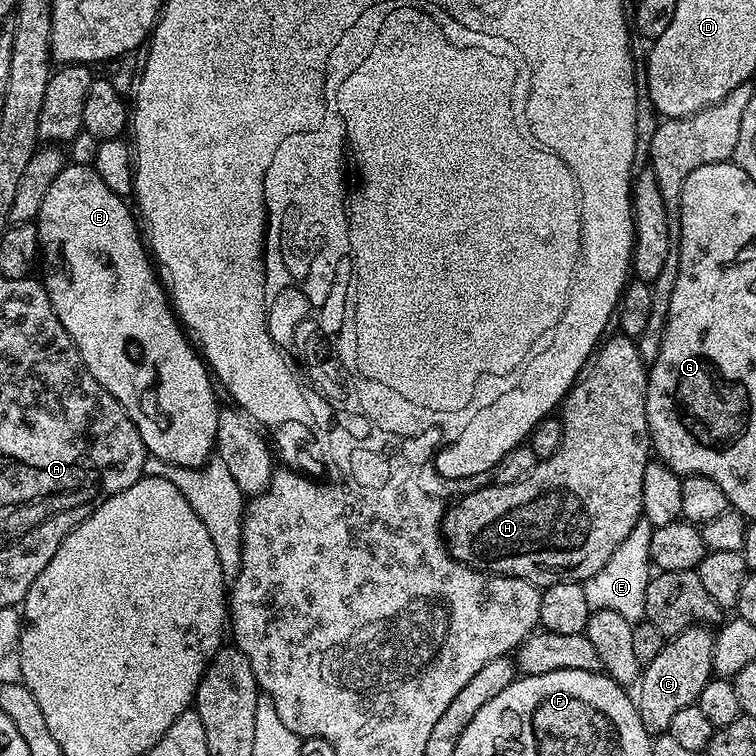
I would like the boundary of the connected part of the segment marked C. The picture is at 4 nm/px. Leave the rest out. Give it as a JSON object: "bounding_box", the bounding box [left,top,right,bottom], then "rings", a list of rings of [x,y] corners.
{"bounding_box":[634,626,714,733],"rings":[[[697,626],[682,630],[676,636],[671,637],[664,643],[662,650],[658,650],[658,658],[654,658],[654,662],[643,665],[634,699],[638,714],[642,718],[642,726],[648,733],[667,733],[670,718],[674,718],[678,710],[699,701],[702,686],[706,686],[714,676],[713,658],[713,633],[707,627]]]}

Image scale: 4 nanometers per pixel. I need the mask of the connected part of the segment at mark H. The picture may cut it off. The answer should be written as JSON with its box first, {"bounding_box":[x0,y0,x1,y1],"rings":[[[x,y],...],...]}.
{"bounding_box":[442,334,652,586],"rings":[[[623,334],[615,335],[609,335],[592,353],[591,358],[582,366],[575,384],[564,397],[562,407],[558,412],[558,419],[562,424],[562,442],[555,454],[548,460],[540,460],[535,470],[526,474],[518,482],[513,484],[489,483],[489,488],[480,488],[477,492],[462,497],[453,508],[451,505],[450,510],[445,511],[442,535],[449,556],[453,556],[454,559],[462,562],[468,568],[475,568],[478,572],[486,572],[494,576],[513,576],[537,586],[547,586],[557,584],[560,580],[583,582],[590,579],[594,574],[598,574],[598,570],[602,570],[602,566],[606,566],[610,554],[614,554],[614,550],[618,550],[618,546],[622,546],[626,534],[630,534],[632,527],[642,518],[644,510],[642,506],[642,474],[646,474],[646,466],[650,463],[652,435],[648,432],[648,415],[646,414],[648,368],[640,356],[637,341],[633,337]]]}

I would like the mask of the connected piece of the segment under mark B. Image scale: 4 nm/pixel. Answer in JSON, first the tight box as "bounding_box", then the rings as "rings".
{"bounding_box":[34,162,220,468],"rings":[[[71,162],[65,163],[64,169],[58,174],[58,178],[54,178],[54,182],[50,182],[50,186],[42,198],[42,210],[36,215],[34,221],[38,230],[38,238],[40,239],[42,264],[43,267],[44,264],[48,267],[48,273],[42,276],[42,283],[46,291],[48,291],[48,297],[58,322],[62,322],[66,334],[70,334],[70,338],[74,342],[74,346],[78,350],[86,370],[90,370],[90,374],[94,374],[94,382],[98,382],[98,386],[102,386],[119,402],[122,410],[126,410],[130,422],[134,422],[138,434],[142,434],[142,442],[145,449],[151,455],[183,468],[203,468],[213,455],[216,446],[216,435],[218,434],[218,414],[220,408],[218,403],[216,404],[216,392],[212,389],[214,380],[210,375],[207,363],[201,359],[197,349],[190,343],[189,337],[186,335],[185,329],[182,327],[181,321],[170,303],[169,293],[166,291],[165,285],[162,283],[153,261],[150,259],[149,249],[142,239],[142,232],[138,227],[137,217],[134,215],[134,212],[134,217],[132,217],[131,210],[124,204],[127,204],[125,197],[114,194],[114,190],[110,190],[110,186],[106,186],[106,182],[102,182],[102,178],[98,178],[95,168],[78,166]]]}

